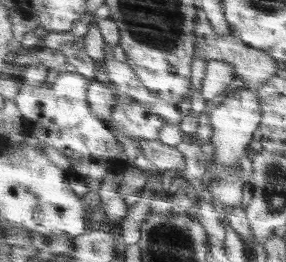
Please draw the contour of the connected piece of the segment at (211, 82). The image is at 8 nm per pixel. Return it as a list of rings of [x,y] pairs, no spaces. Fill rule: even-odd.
[[[209,60],[203,80],[202,93],[206,101],[224,96],[232,81],[240,77],[237,67],[226,60]]]

